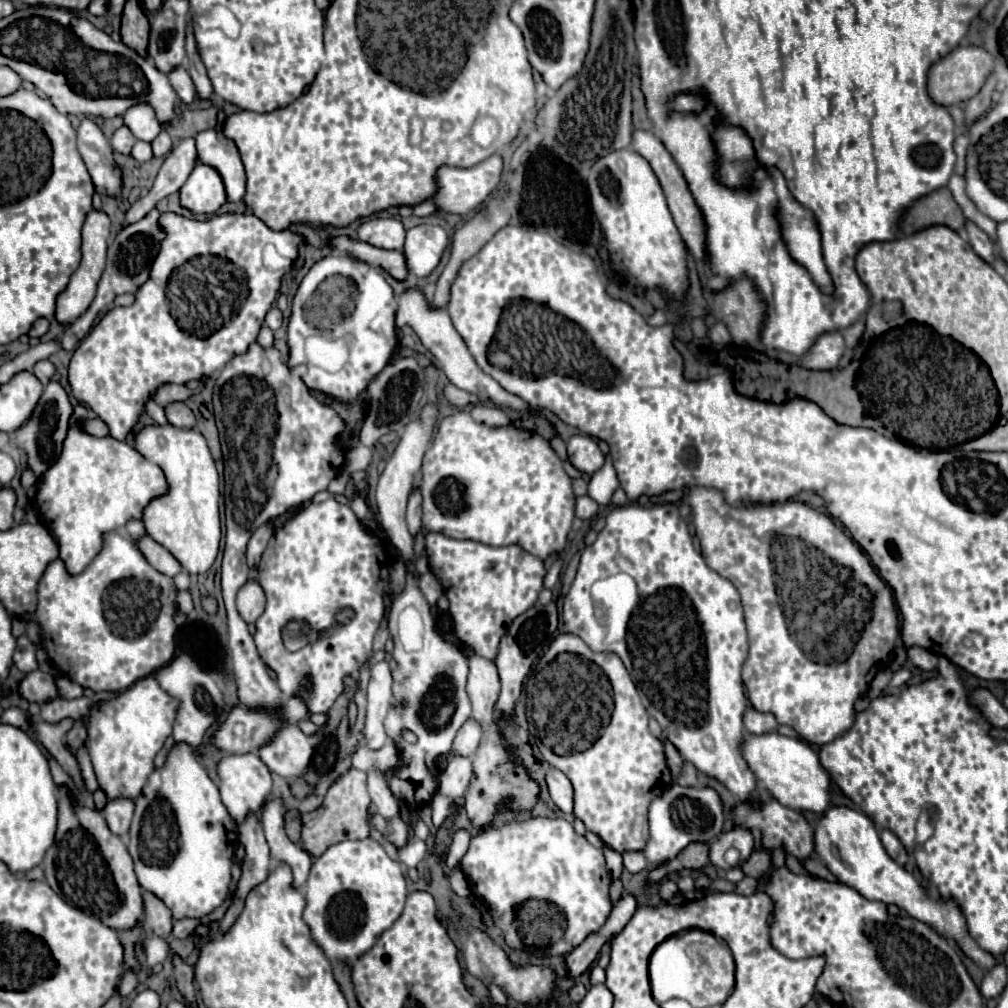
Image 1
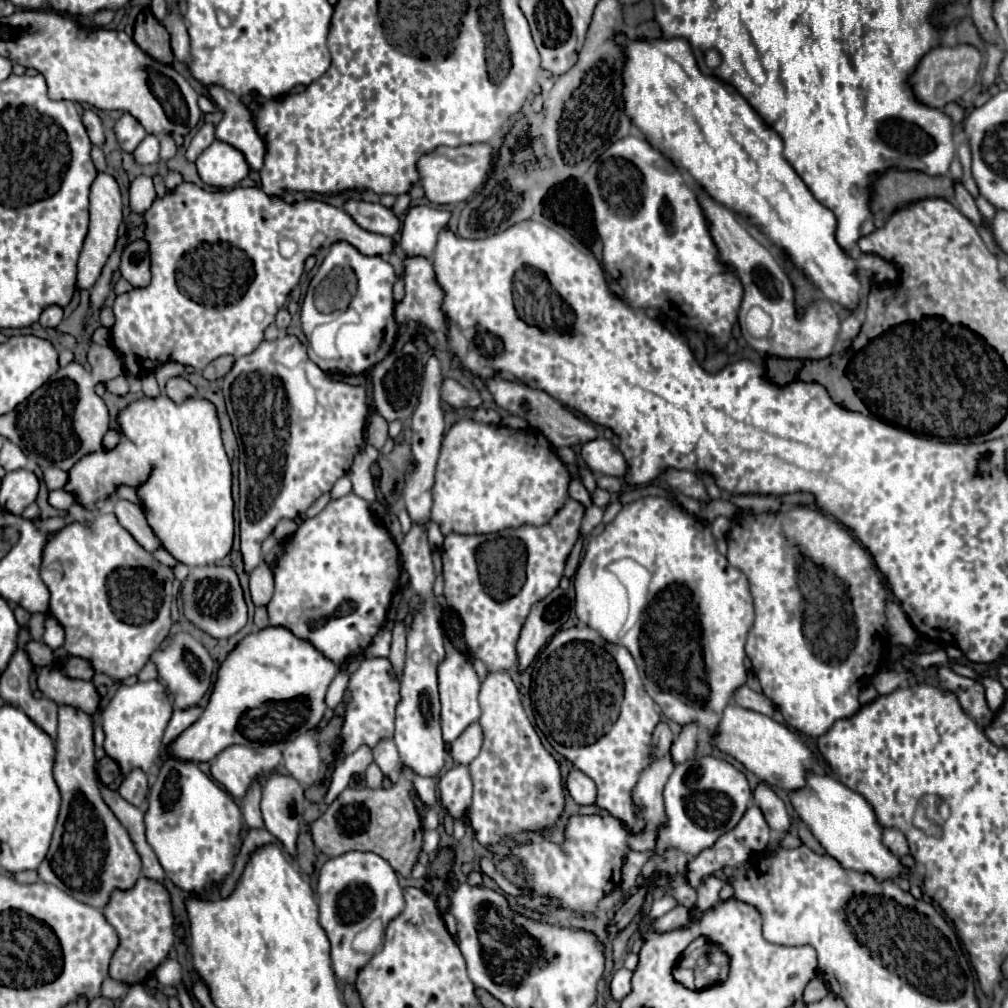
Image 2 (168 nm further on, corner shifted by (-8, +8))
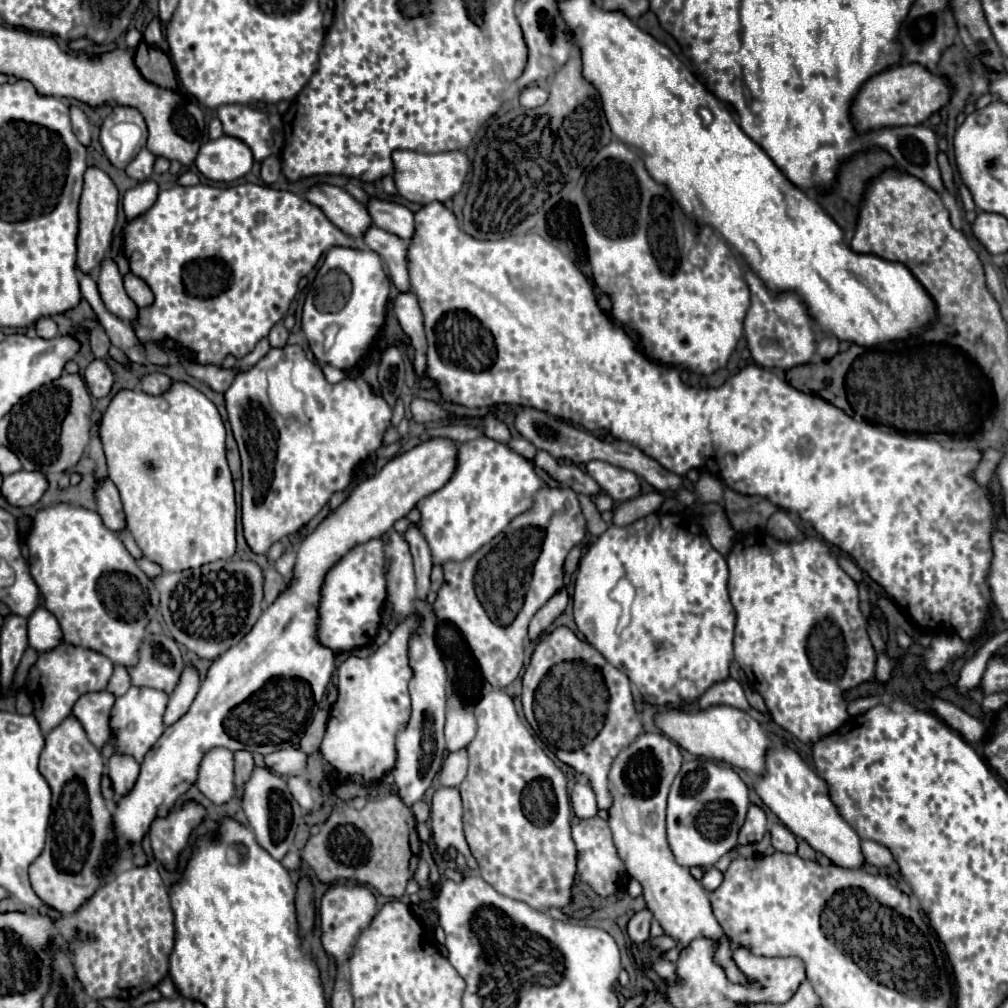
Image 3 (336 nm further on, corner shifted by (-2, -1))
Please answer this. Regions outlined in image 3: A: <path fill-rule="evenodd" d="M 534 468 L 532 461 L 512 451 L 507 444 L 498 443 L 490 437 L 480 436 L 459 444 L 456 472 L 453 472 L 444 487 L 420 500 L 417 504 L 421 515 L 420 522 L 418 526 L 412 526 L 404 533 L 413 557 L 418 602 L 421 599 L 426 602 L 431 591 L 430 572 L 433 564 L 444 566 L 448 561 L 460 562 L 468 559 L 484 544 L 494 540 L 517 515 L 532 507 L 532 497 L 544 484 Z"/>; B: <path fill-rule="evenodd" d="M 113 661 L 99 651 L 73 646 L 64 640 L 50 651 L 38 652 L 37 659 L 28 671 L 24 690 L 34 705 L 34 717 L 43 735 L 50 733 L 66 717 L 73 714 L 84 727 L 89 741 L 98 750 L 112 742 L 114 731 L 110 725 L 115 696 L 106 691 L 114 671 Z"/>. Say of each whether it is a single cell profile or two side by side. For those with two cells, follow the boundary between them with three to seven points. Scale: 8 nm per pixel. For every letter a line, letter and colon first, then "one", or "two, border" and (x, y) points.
A: two, border (417, 526), (416, 528), (423, 535), (429, 547), (433, 563)
B: two, border (105, 690), (85, 692), (73, 705), (72, 713)

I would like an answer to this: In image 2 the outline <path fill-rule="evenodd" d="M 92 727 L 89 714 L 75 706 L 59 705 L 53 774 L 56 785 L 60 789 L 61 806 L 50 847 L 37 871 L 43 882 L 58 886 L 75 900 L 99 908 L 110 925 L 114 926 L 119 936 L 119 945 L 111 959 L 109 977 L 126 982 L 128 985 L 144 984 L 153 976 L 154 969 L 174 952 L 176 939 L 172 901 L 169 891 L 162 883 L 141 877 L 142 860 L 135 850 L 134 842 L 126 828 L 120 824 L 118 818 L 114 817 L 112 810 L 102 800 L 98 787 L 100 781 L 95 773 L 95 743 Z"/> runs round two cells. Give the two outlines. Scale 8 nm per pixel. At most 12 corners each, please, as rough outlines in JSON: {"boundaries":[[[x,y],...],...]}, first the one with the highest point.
{"boundaries":[[[59,705],[61,806],[37,871],[103,911],[142,860],[102,800],[89,714]],[[162,883],[115,890],[109,977],[144,984],[175,946]]]}

